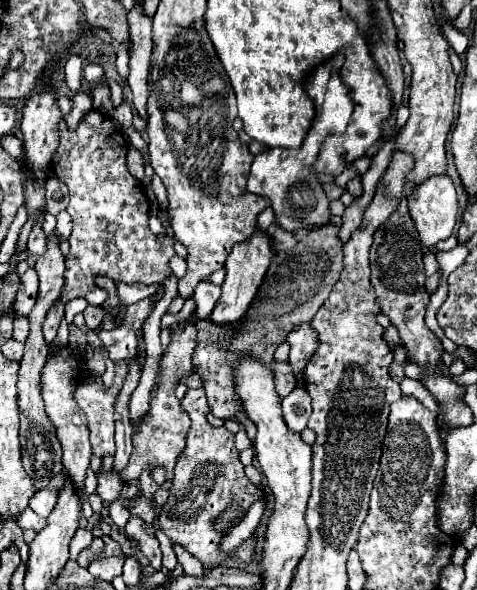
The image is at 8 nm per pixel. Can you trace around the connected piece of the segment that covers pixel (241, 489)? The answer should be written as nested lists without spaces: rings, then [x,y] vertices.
[[[188,389],[180,405],[188,413],[192,425],[186,435],[186,447],[174,467],[170,497],[158,513],[158,527],[172,543],[182,545],[204,565],[206,571],[210,571],[228,557],[220,551],[220,539],[224,535],[214,527],[214,523],[222,519],[228,509],[248,511],[256,501],[266,501],[266,493],[244,475],[244,465],[234,449],[234,435],[224,427],[212,427],[206,421],[210,407],[204,389]]]

